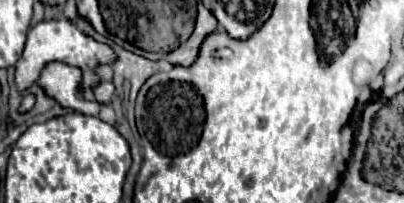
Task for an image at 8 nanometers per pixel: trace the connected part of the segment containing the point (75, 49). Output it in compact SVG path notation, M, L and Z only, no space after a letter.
M50 20L50 22L36 24L28 32L28 42L26 42L24 54L16 64L16 84L18 84L20 92L30 88L38 78L38 70L44 70L44 66L48 62L66 62L66 64L76 66L76 68L94 68L98 62L110 64L112 60L114 60L114 52L110 50L110 46L84 36L68 20Z

